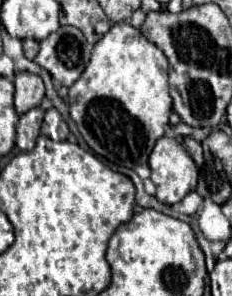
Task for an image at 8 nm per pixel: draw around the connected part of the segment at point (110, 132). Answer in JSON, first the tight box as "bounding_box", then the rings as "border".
{"bounding_box":[69,21,171,169],"border":[[[129,21],[115,23],[111,31],[95,43],[91,61],[87,63],[81,77],[69,87],[69,111],[71,119],[77,123],[79,133],[87,141],[87,145],[109,163],[135,169],[137,165],[147,165],[151,149],[157,139],[165,135],[165,127],[171,115],[171,95],[167,83],[169,61],[161,49],[151,45],[139,29],[135,29]]]}

